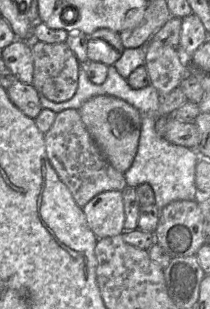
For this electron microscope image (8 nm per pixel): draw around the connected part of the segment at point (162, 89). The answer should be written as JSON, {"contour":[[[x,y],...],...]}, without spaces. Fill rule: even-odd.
{"contour":[[[149,41],[145,46],[145,63],[150,85],[160,97],[167,96],[179,87],[188,75],[190,56],[183,56],[179,47],[171,47],[161,42]]]}

